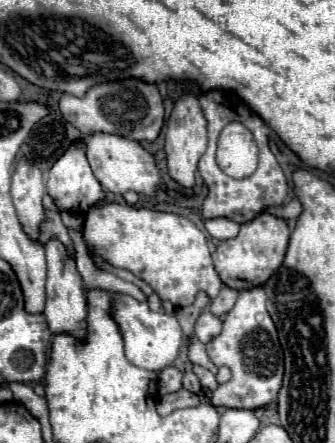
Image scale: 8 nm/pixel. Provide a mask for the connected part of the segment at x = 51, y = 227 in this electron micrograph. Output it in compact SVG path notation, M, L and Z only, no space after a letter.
M48 209L44 221L40 223L38 241L40 241L42 245L46 245L50 239L58 239L58 241L66 247L68 255L74 259L74 245L72 245L72 239L70 239L70 235L68 235L68 229L64 227L64 223L62 223L62 219L60 219L60 213Z

